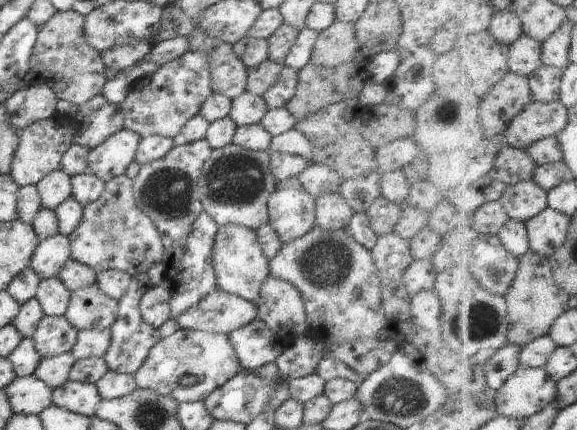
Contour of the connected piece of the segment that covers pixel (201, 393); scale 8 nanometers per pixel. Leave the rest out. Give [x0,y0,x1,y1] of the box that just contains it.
[133,329,245,404]

